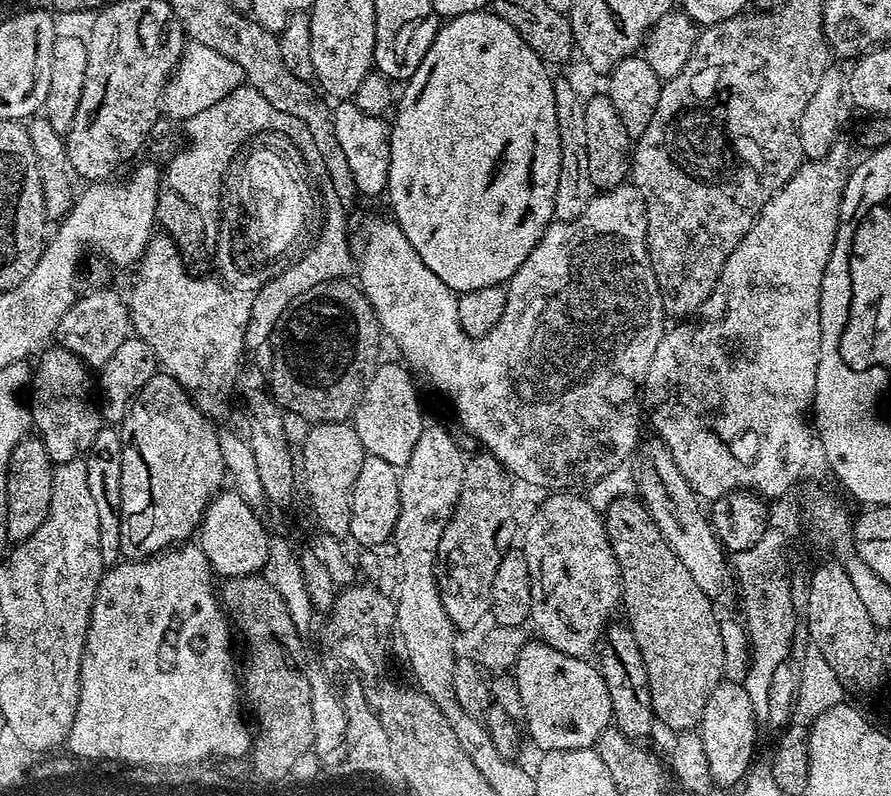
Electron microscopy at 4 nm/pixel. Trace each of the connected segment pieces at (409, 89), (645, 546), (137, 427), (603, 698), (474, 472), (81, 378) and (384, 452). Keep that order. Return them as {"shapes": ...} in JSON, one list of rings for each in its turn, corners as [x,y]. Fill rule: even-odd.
{"shapes":[[[[492,10],[471,12],[451,17],[441,23],[436,32],[422,66],[403,85],[404,93],[399,93],[395,105],[396,121],[390,124],[392,141],[390,142],[390,178],[386,200],[392,203],[391,215],[402,233],[410,240],[410,245],[418,252],[426,266],[442,278],[446,286],[459,294],[470,290],[482,290],[482,286],[504,284],[526,262],[530,250],[542,238],[542,234],[553,223],[554,194],[558,190],[558,170],[560,169],[560,143],[558,142],[558,118],[554,114],[553,77],[548,76],[549,69],[538,54],[522,40],[513,26],[496,15]]],[[[635,495],[620,496],[609,502],[608,512],[605,511],[603,517],[608,541],[620,567],[622,608],[628,611],[627,623],[646,662],[651,704],[656,711],[656,719],[663,727],[665,724],[673,728],[676,734],[699,729],[708,696],[726,676],[724,670],[728,659],[720,629],[721,617],[716,617],[718,612],[712,600],[698,588],[693,575],[686,570],[670,543],[666,542],[643,500]]],[[[164,371],[142,386],[132,401],[123,424],[119,425],[122,446],[122,506],[120,507],[120,555],[124,560],[146,560],[165,548],[179,546],[197,531],[212,497],[221,491],[226,473],[213,421],[196,406],[195,399]]],[[[535,643],[524,644],[514,665],[527,733],[529,730],[541,753],[593,747],[613,723],[612,702],[599,667],[587,664],[587,659],[562,654],[549,644]]],[[[489,452],[472,457],[465,463],[462,490],[459,492],[459,500],[455,506],[455,512],[442,534],[439,542],[439,557],[441,565],[444,564],[444,576],[442,572],[441,596],[446,612],[450,615],[452,623],[457,629],[476,627],[491,613],[492,594],[495,571],[502,562],[505,554],[511,551],[513,540],[518,536],[523,514],[529,515],[536,512],[538,506],[548,495],[548,490],[534,484],[523,484],[516,481],[514,476],[503,467]]],[[[59,346],[45,347],[38,359],[36,373],[30,376],[30,420],[35,435],[46,446],[46,454],[50,454],[53,465],[81,459],[102,427],[93,389],[92,392],[88,389],[89,369],[77,356]]],[[[384,362],[377,367],[362,394],[360,405],[354,410],[353,416],[356,417],[350,420],[358,438],[362,438],[362,446],[367,455],[402,466],[416,453],[426,421],[415,382],[413,373],[403,363]]]]}

